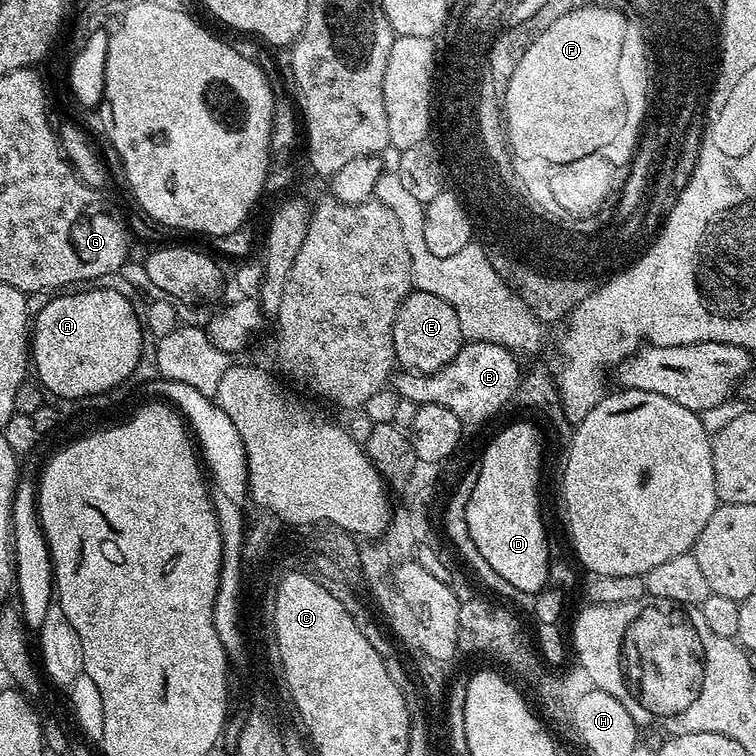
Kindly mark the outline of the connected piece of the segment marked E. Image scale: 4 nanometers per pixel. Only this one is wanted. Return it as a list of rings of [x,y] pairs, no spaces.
[[[419,290],[409,292],[394,322],[394,350],[401,369],[425,374],[436,372],[445,368],[465,343],[462,326],[458,326],[458,314],[454,314],[450,302]]]

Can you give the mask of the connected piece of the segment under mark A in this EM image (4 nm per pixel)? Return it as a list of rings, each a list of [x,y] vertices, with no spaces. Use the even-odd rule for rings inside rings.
[[[72,290],[67,294],[53,295],[52,298],[34,316],[34,331],[30,336],[30,360],[34,365],[35,379],[53,397],[70,400],[103,394],[123,383],[138,366],[143,336],[146,333],[141,317],[136,317],[136,308],[131,304],[133,301],[114,290]]]

